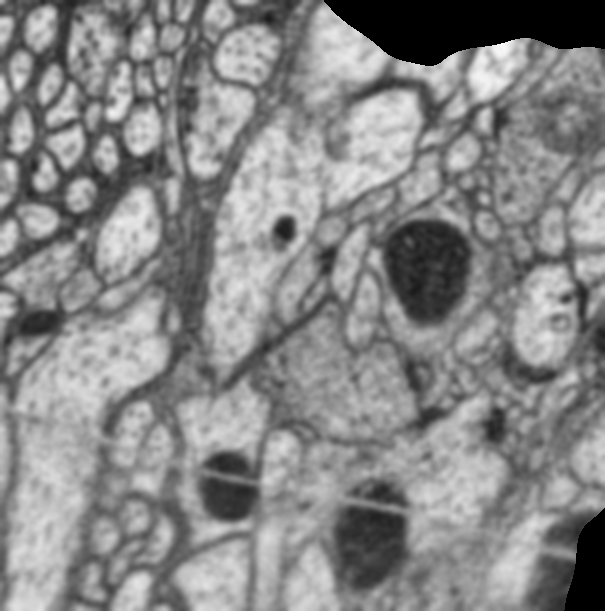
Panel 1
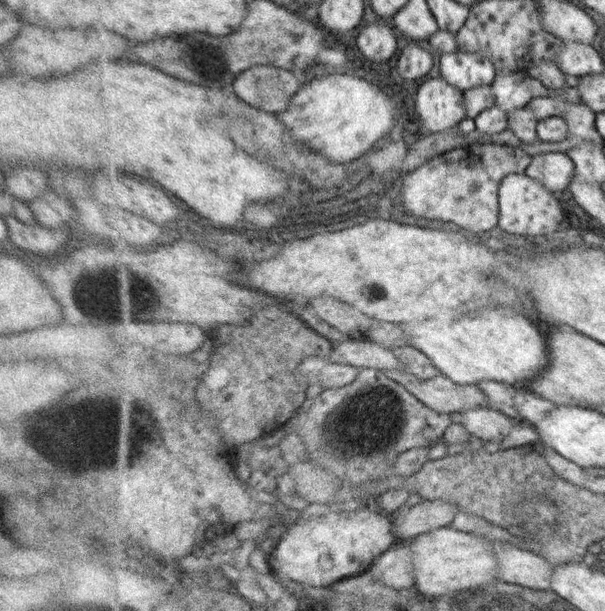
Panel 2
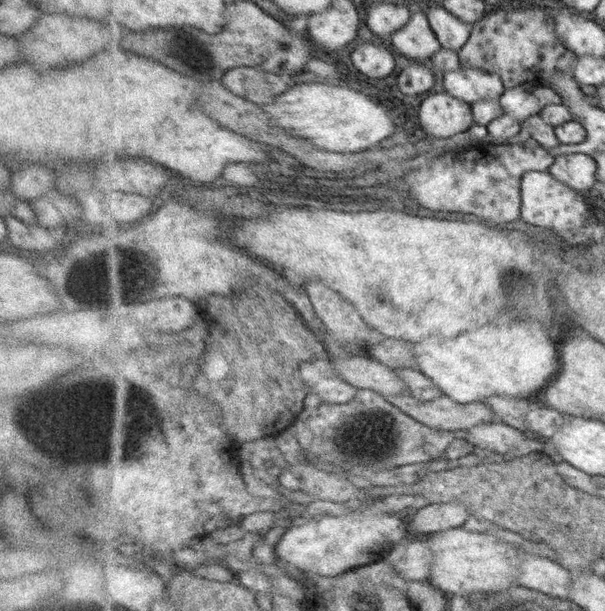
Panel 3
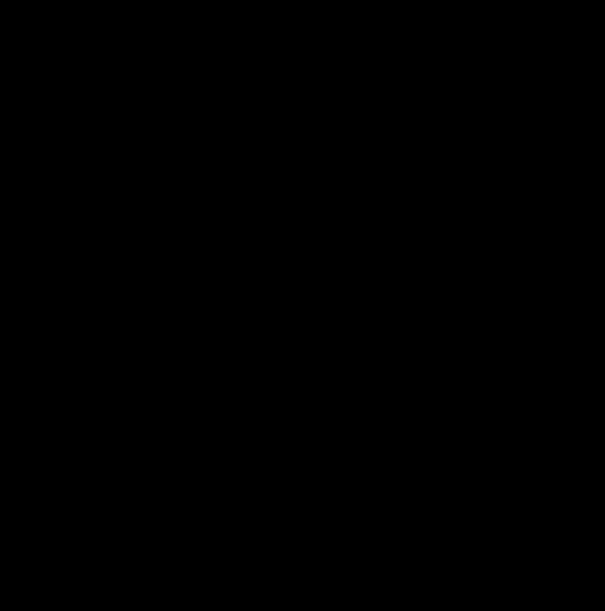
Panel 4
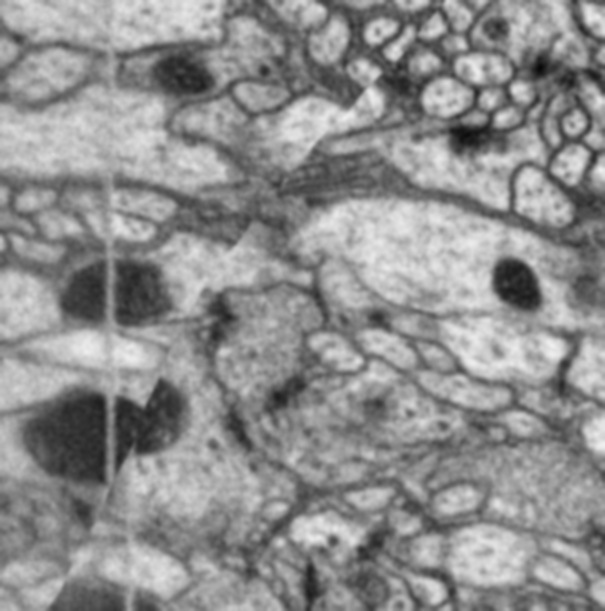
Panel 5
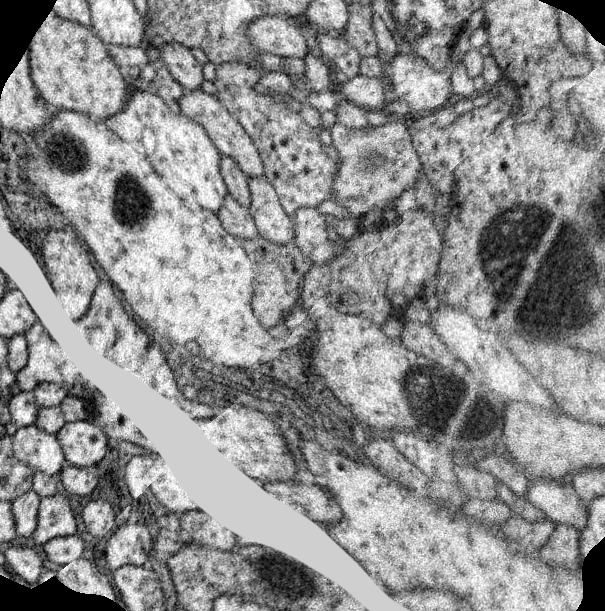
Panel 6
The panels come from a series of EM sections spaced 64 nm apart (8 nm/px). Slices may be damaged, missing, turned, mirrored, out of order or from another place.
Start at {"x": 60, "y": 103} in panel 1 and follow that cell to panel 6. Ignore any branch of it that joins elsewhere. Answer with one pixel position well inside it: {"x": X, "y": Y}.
{"x": 24, "y": 507}

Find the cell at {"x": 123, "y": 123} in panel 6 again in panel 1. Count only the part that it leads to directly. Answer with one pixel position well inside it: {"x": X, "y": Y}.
{"x": 375, "y": 134}

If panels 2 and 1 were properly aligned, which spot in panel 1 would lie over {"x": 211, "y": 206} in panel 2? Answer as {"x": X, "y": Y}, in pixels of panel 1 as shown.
{"x": 148, "y": 367}

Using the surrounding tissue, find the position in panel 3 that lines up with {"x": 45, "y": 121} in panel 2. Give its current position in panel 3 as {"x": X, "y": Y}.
{"x": 57, "y": 112}

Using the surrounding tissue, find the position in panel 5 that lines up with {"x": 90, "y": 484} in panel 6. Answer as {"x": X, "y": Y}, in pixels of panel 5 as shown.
{"x": 413, "y": 69}

